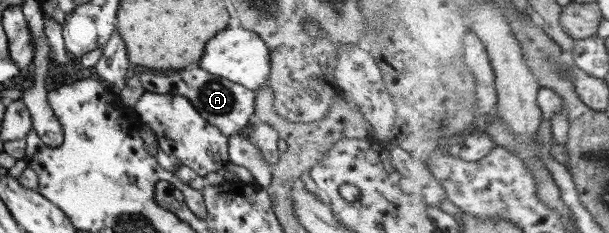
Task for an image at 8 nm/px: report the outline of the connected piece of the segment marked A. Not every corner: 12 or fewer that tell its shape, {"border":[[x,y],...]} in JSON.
{"border":[[193,64],[140,73],[146,92],[185,97],[226,137],[249,124],[254,92]]}

